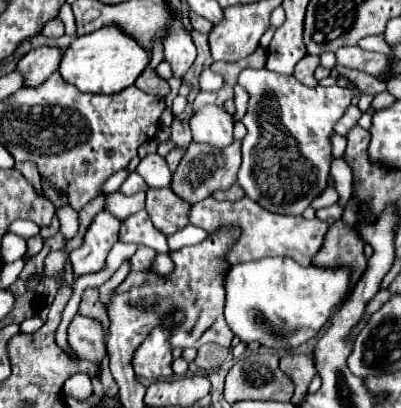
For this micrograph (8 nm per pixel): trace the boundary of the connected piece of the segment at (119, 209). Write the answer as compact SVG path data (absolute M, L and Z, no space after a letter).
M111 192L105 196L105 208L115 214L119 220L139 212L145 208L145 192L137 192L133 196L125 196L121 192Z

